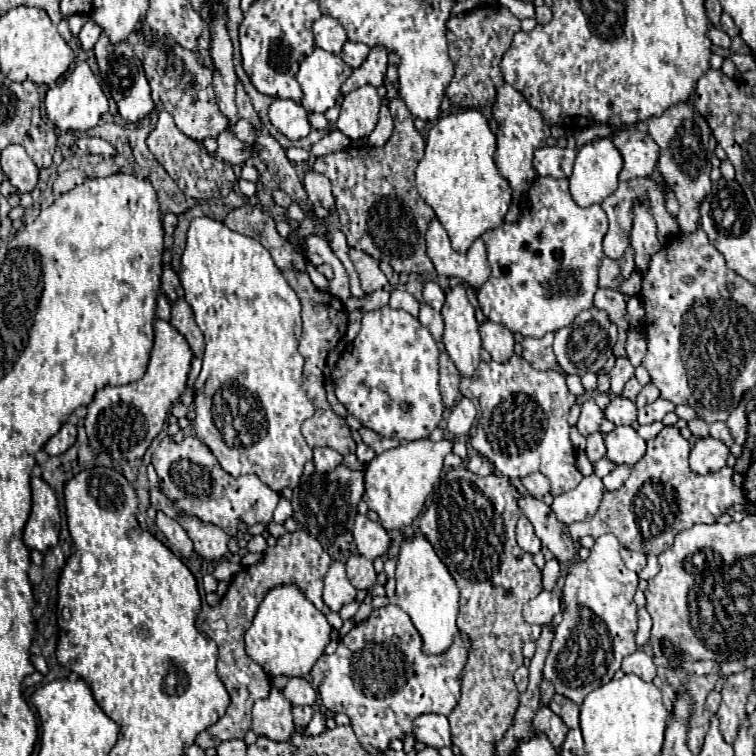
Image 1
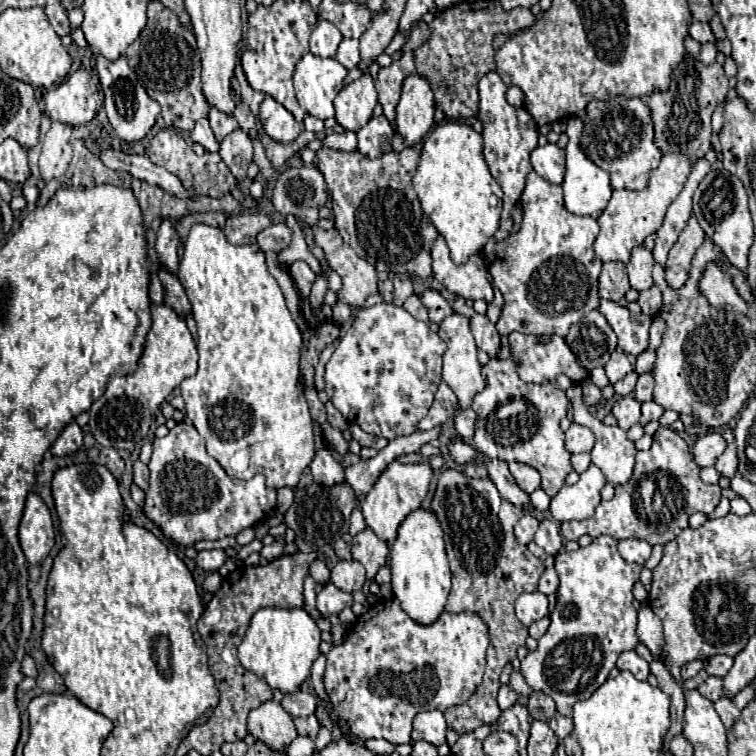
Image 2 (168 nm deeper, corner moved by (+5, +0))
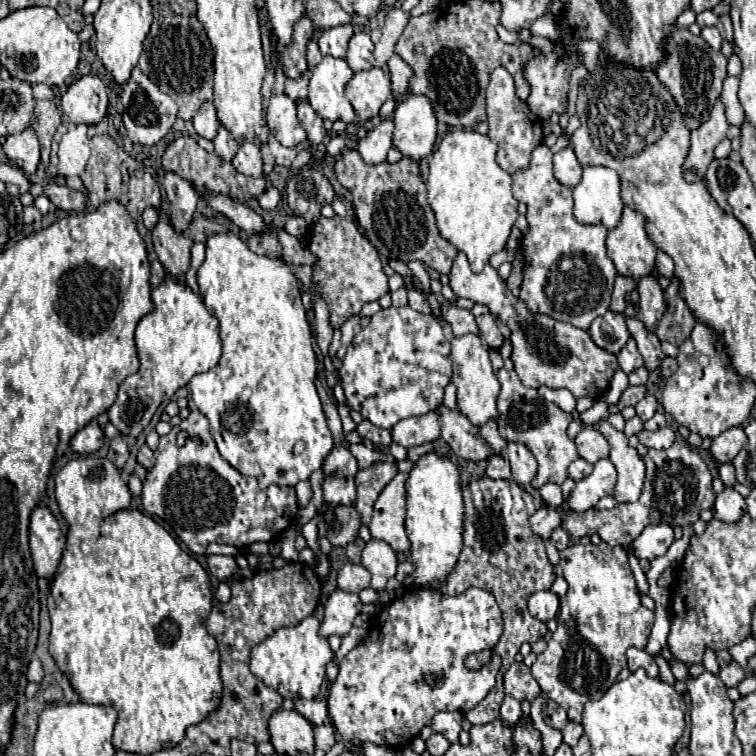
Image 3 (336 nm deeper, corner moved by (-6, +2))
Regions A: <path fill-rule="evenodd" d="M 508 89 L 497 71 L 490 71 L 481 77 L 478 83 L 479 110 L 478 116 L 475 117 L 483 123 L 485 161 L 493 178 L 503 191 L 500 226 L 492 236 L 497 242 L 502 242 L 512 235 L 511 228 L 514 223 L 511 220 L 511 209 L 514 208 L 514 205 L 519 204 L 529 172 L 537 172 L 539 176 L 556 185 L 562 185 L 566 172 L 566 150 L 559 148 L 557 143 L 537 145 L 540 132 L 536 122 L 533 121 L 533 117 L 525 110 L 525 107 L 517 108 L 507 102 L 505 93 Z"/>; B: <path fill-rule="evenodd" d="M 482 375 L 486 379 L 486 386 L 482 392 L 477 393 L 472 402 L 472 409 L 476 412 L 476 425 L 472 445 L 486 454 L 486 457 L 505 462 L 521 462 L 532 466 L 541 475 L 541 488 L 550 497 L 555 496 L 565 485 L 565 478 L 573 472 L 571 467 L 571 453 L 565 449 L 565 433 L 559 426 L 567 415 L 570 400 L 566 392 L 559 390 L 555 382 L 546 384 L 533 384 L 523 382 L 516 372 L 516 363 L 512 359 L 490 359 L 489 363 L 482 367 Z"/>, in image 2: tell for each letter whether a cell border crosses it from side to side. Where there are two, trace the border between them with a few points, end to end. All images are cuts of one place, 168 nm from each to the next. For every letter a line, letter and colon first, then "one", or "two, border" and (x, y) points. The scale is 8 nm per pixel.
A: two, border (537, 145), (529, 155), (533, 170)
B: one

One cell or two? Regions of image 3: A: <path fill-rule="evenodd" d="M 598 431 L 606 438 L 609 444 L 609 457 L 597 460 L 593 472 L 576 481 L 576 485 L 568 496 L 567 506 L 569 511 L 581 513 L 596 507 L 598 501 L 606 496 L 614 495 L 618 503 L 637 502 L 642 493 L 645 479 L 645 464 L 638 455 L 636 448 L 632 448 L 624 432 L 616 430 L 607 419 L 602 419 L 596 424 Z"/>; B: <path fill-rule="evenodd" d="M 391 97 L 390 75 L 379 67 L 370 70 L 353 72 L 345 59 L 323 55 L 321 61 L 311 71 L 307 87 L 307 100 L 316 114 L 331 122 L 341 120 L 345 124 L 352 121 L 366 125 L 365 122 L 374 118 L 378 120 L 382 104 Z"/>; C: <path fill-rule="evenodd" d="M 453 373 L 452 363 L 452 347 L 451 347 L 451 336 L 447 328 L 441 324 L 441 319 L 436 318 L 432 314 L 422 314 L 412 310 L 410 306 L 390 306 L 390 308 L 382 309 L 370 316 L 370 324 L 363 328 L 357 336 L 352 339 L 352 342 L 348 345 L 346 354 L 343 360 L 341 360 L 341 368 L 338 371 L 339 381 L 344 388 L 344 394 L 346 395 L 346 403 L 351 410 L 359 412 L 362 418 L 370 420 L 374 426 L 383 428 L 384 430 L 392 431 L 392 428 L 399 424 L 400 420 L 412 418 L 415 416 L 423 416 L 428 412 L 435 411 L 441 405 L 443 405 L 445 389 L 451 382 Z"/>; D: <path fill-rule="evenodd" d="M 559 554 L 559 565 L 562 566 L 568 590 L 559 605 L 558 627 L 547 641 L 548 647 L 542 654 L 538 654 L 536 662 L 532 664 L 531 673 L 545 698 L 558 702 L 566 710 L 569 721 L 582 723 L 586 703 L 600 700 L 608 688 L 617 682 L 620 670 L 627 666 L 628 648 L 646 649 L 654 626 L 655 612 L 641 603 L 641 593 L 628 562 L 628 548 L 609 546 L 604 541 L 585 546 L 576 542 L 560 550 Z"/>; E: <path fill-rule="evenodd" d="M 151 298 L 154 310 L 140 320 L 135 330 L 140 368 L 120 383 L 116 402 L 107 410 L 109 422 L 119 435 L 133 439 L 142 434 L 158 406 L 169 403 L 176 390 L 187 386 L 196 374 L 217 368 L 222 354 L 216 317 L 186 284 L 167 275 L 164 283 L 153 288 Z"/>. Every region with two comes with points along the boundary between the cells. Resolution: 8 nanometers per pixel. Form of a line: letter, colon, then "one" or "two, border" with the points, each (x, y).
A: two, border (609, 457), (608, 459), (616, 472), (613, 494)
B: two, border (355, 72), (347, 82), (344, 94), (357, 120)
C: one
D: one
E: one

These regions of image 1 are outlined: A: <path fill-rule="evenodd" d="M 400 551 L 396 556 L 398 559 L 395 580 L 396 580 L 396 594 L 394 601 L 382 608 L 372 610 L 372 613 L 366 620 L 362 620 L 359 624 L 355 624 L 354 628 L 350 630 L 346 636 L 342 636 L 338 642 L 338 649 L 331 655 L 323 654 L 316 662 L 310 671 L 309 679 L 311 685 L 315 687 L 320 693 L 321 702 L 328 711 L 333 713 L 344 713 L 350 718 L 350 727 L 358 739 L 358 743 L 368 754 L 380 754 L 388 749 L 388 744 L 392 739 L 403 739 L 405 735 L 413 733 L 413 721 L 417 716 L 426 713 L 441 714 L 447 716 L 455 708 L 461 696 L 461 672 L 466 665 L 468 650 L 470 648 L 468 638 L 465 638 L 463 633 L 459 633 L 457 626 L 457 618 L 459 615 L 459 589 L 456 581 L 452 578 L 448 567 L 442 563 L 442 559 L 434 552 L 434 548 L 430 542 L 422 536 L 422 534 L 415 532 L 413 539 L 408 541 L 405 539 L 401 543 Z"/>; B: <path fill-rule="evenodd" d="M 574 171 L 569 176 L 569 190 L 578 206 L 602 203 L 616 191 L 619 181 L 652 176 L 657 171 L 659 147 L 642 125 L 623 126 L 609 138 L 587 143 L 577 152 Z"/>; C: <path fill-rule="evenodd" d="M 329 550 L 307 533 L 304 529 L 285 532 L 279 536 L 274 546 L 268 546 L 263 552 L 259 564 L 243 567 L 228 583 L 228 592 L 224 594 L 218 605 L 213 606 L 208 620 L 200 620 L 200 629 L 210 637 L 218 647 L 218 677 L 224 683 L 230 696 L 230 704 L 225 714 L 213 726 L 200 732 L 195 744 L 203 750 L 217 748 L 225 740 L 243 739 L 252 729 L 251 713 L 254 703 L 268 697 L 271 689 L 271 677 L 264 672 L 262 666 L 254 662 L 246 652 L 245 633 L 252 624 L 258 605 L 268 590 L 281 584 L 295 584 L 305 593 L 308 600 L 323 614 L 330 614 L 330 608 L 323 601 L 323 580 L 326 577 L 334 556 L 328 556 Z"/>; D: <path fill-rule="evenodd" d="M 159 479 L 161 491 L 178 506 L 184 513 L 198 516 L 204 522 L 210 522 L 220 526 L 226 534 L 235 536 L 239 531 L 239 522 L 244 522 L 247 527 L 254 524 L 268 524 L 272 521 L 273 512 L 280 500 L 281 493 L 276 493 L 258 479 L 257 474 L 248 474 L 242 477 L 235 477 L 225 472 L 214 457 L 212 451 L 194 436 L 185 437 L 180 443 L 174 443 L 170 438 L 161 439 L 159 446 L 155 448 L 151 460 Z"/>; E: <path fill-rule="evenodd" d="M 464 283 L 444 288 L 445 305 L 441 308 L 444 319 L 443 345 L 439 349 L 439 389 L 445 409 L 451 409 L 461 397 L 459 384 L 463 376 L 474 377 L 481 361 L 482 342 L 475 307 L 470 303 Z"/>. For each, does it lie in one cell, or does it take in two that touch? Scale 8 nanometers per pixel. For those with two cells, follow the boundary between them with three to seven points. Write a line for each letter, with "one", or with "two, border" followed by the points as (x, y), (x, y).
A: two, border (393, 602), (407, 615), (418, 632), (422, 650), (426, 654), (443, 653), (459, 633)
B: two, border (611, 139), (622, 158), (622, 168), (618, 175), (619, 180)
C: one
D: one
E: two, border (443, 346), (443, 349), (462, 376)

